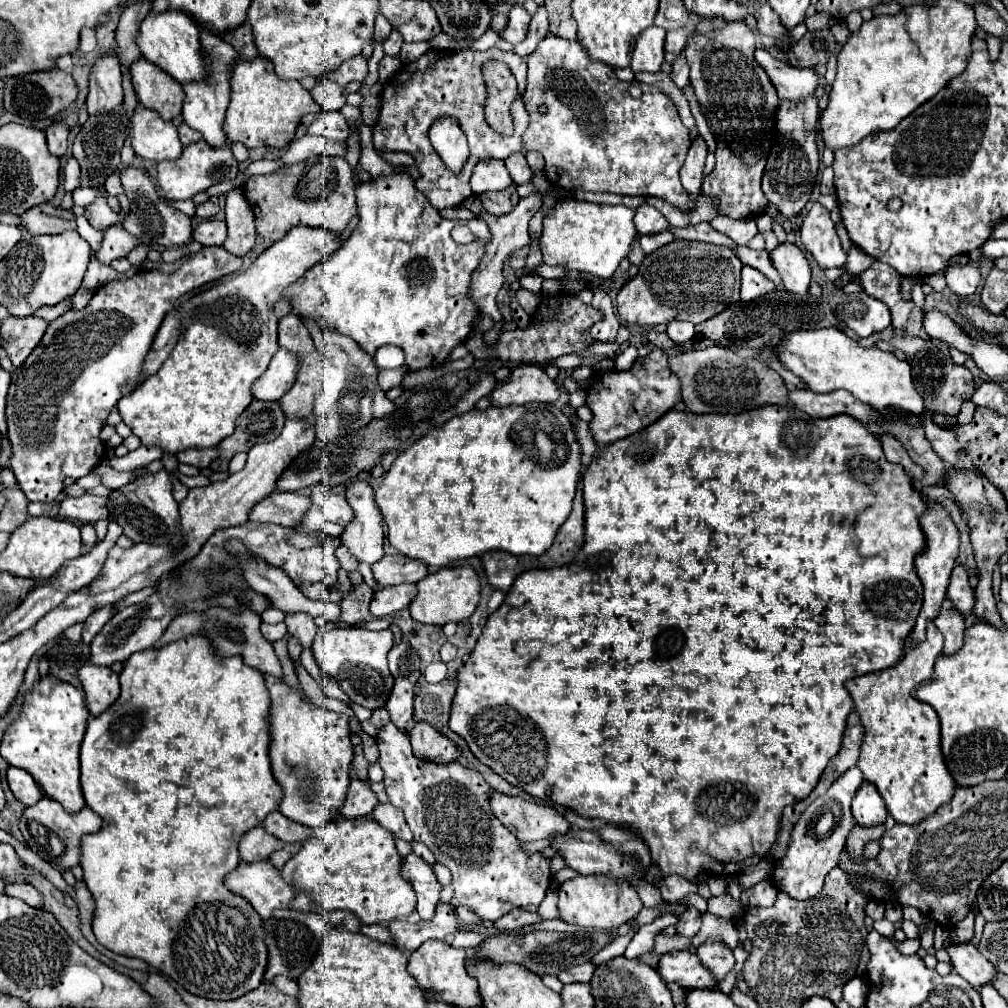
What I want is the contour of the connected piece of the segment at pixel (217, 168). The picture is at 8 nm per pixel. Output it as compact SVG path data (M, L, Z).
M199 139L197 143L185 145L179 159L159 161L157 183L159 183L159 189L165 195L165 199L181 201L181 199L191 199L199 191L209 189L215 183L215 177L217 177L217 183L223 181L223 171L233 171L233 179L237 177L237 171L239 171L239 163L231 153L231 143L225 143L221 147L211 147L211 145L207 145L207 141Z

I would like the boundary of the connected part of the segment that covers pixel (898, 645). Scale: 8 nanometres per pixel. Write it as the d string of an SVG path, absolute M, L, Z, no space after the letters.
M757 407L749 413L739 415L695 415L689 411L677 411L671 409L655 421L653 425L637 431L635 435L629 435L621 441L615 441L607 447L601 447L591 465L587 467L583 475L583 501L585 501L585 543L583 549L575 555L571 565L565 567L553 567L553 569L531 569L521 573L515 583L511 585L509 593L505 595L505 601L501 607L489 615L483 633L471 651L469 661L459 669L457 673L457 693L453 697L451 705L449 727L457 735L461 735L471 753L487 767L491 767L497 775L501 775L507 783L519 787L521 791L529 793L531 797L563 805L567 809L577 811L581 817L589 819L605 819L607 823L621 825L631 829L637 837L645 841L649 847L651 859L655 865L659 865L663 877L669 875L681 875L687 881L697 881L701 873L713 873L723 875L725 865L735 863L735 871L757 865L765 853L771 849L771 845L777 839L777 833L781 829L781 811L785 805L795 805L801 799L805 799L817 785L823 769L827 767L829 759L839 753L843 731L847 725L847 717L853 710L854 704L851 695L845 691L845 681L857 675L865 675L869 671L881 671L885 667L895 665L903 655L903 641L909 637L909 633L915 627L915 619L921 609L923 601L923 589L921 581L915 573L915 555L925 549L923 531L919 525L919 515L925 511L925 501L921 495L911 487L911 477L905 473L901 465L887 465L885 453L881 453L881 443L877 441L875 433L861 425L859 421L853 421L853 417L831 417L829 421L813 419L807 413L799 409L789 407Z

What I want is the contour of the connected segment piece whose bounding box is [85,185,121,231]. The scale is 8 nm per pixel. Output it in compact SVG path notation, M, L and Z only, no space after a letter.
M99 185L99 187L95 187L95 189L99 191L99 197L97 197L91 205L85 207L85 217L87 217L87 221L91 223L91 227L105 231L105 229L109 229L111 225L119 223L121 217L109 207L109 203L107 203L107 199L105 199L105 193L107 193L105 187Z

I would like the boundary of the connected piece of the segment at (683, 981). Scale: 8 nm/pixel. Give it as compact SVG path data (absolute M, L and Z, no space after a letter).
M669 951L661 955L657 971L665 981L673 981L685 989L715 989L713 975L691 951Z

